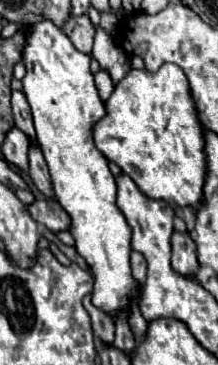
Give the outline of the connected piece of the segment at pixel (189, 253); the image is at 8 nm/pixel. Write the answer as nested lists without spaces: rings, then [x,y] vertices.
[[[173,233],[173,237],[171,237],[171,249],[173,249],[171,267],[179,275],[183,275],[187,279],[195,277],[195,273],[199,271],[199,261],[197,261],[195,243],[189,237],[189,233]]]

